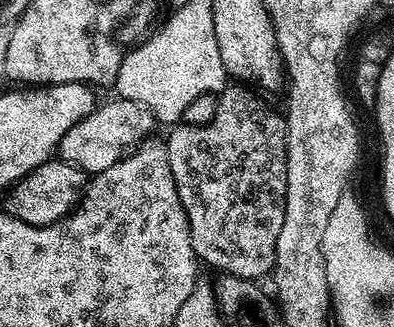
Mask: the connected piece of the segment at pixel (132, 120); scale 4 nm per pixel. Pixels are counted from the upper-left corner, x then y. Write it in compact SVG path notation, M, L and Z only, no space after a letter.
M120 97L113 98L105 104L94 108L86 118L80 119L67 131L63 141L58 147L60 158L80 168L87 175L106 172L124 155L139 144L144 142L156 128L157 122L154 115L141 101L127 101Z

